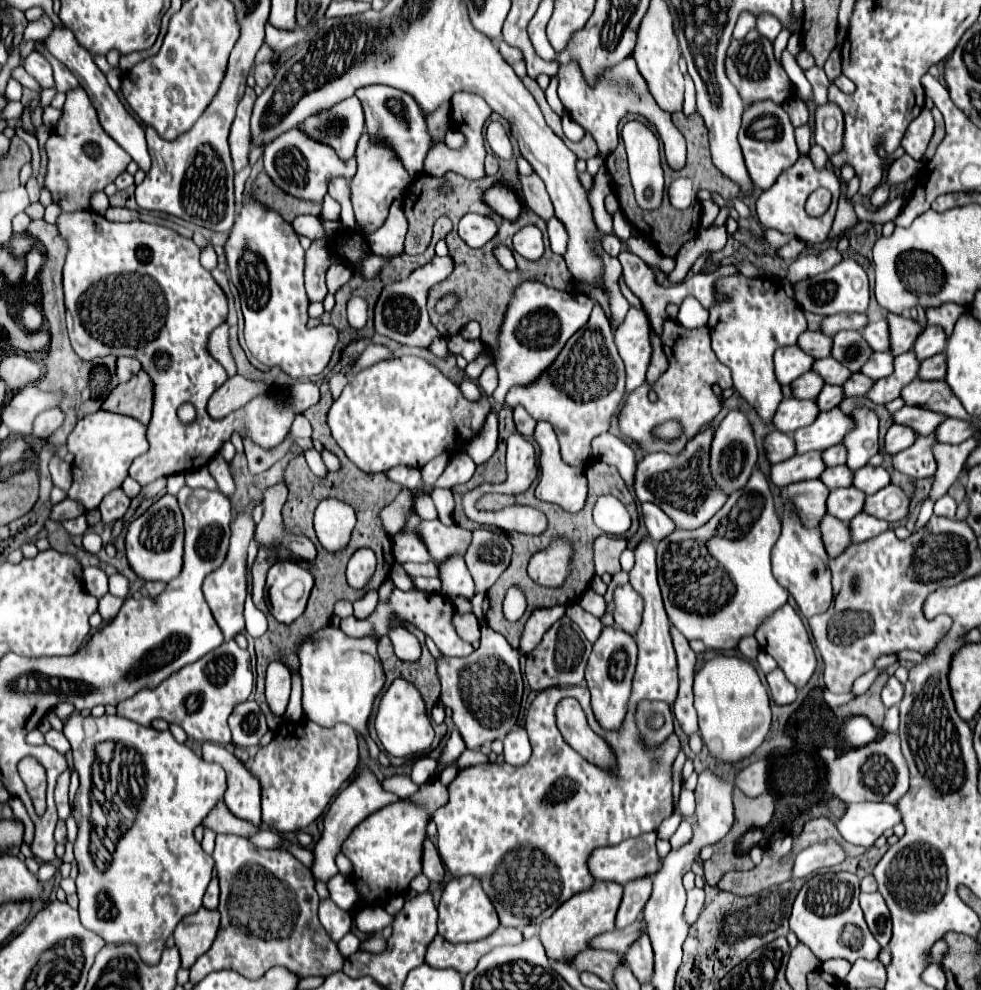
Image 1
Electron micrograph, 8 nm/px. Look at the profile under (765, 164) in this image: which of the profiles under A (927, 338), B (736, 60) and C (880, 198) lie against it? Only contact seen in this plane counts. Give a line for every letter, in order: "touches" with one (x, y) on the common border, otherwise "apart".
A: apart
B: touches (764, 100)
C: apart

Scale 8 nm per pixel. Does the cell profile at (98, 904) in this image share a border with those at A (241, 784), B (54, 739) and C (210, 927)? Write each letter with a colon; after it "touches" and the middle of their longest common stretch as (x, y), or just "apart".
A: touches (223, 771)
B: touches (66, 738)
C: touches (185, 916)

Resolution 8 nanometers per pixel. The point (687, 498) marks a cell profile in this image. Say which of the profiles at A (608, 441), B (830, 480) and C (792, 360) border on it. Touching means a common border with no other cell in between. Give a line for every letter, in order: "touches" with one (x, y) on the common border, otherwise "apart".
A: touches (633, 475)
B: apart
C: apart

